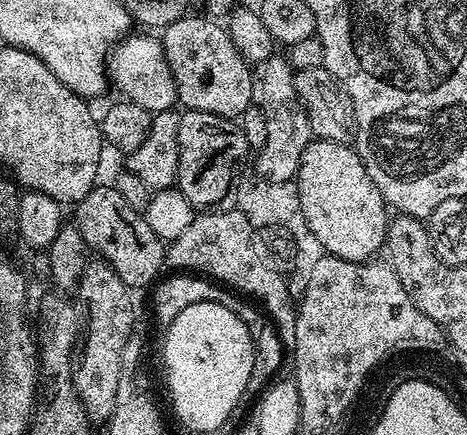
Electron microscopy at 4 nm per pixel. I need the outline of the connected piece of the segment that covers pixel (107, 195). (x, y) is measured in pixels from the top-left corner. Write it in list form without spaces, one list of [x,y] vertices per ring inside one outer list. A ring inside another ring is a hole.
[[[96,184],[89,195],[74,206],[73,221],[79,226],[88,250],[107,262],[132,290],[138,291],[142,285],[150,286],[164,272],[165,243],[153,235],[153,227],[149,227],[144,214],[133,211],[133,207],[129,207],[129,203],[125,203],[110,184],[103,184]]]

